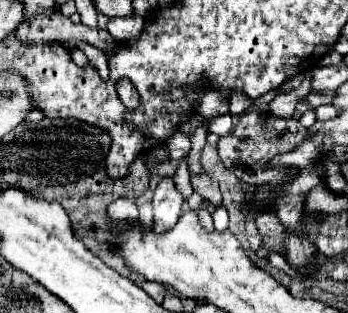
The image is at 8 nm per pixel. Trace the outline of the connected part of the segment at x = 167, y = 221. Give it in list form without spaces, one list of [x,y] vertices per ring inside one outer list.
[[[162,179],[154,191],[152,199],[154,207],[154,225],[160,229],[160,233],[172,229],[172,225],[180,219],[182,209],[184,209],[184,199],[176,191],[172,179]]]

